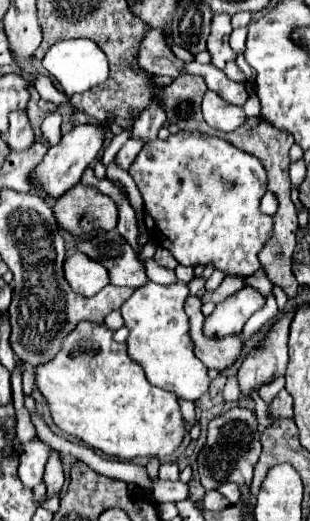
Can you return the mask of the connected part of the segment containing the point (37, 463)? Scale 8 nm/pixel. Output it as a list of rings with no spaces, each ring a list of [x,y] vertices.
[[[38,438],[20,446],[20,468],[18,468],[18,476],[20,476],[20,480],[22,480],[24,486],[34,488],[36,484],[42,482],[44,466],[46,466],[46,460],[48,460],[50,452],[52,452],[50,446],[44,444]]]

